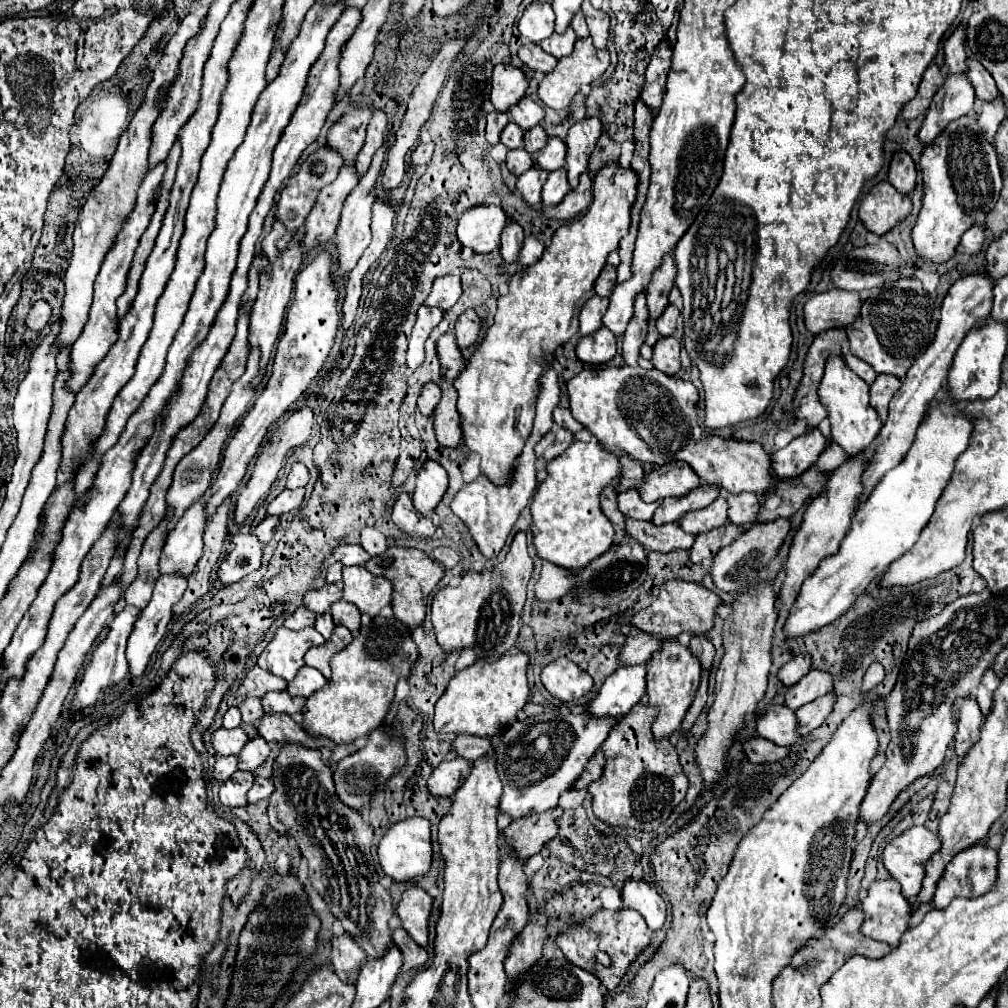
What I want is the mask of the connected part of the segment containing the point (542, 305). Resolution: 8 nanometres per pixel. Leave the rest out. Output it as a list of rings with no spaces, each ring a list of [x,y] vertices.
[[[618,163],[606,165],[598,171],[592,185],[592,203],[578,219],[562,225],[552,235],[552,243],[546,247],[542,259],[532,267],[518,271],[510,279],[510,293],[498,297],[498,311],[494,323],[488,327],[482,343],[474,349],[464,369],[454,381],[458,391],[458,413],[462,425],[462,445],[480,455],[480,473],[494,485],[508,481],[510,471],[522,447],[532,431],[534,407],[540,389],[542,359],[550,359],[560,345],[564,345],[578,331],[578,311],[594,295],[594,281],[598,279],[610,251],[618,249],[618,243],[628,235],[630,207],[636,199],[636,175],[630,169],[622,169]]]

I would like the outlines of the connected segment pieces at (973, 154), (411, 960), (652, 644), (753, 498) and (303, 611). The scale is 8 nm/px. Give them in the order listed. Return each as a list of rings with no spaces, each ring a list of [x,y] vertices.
[[[964,115],[950,123],[950,127],[942,131],[942,137],[924,149],[920,171],[924,179],[924,199],[912,229],[912,243],[918,257],[938,265],[952,259],[956,251],[976,255],[984,243],[984,229],[976,223],[982,223],[982,217],[994,209],[1002,189],[1002,175],[998,171],[998,161],[994,159],[994,147],[984,141],[976,117]]]
[[[398,927],[392,933],[392,941],[394,945],[402,951],[404,955],[404,963],[402,963],[402,971],[412,971],[414,967],[424,967],[428,961],[428,953],[424,947],[420,947],[418,943],[414,943],[410,939],[410,935],[406,935],[406,931],[402,927]]]
[[[634,627],[628,629],[626,641],[620,649],[618,661],[620,665],[646,665],[650,659],[650,653],[658,651],[658,643],[662,643],[660,637],[656,635],[646,635],[642,631],[634,631]]]
[[[738,493],[726,495],[728,501],[728,519],[734,525],[746,525],[746,523],[754,523],[754,515],[758,515],[758,495],[750,495],[750,493]]]
[[[302,605],[302,607],[298,607],[292,615],[286,617],[284,627],[298,631],[298,629],[304,629],[304,627],[312,627],[312,625],[314,625],[314,619],[316,619],[316,615]]]

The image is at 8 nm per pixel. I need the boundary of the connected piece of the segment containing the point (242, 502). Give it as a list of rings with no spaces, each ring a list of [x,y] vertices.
[[[302,407],[302,409],[296,411],[290,419],[286,419],[286,421],[276,429],[276,433],[266,441],[264,449],[260,449],[260,453],[258,453],[258,457],[256,457],[256,463],[254,463],[254,469],[252,469],[252,475],[250,475],[248,483],[240,489],[238,499],[236,499],[236,511],[234,511],[234,521],[236,521],[236,525],[244,523],[244,519],[252,513],[252,509],[258,505],[258,501],[268,495],[272,483],[274,483],[276,477],[278,477],[278,471],[280,471],[280,467],[282,467],[284,457],[288,455],[288,451],[290,451],[292,447],[298,447],[298,445],[302,445],[302,443],[308,439],[310,431],[312,431],[312,423],[314,423],[314,413],[312,413],[312,409],[310,409],[310,407]]]

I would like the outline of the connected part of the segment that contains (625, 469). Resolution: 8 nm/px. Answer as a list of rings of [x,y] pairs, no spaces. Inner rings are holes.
[[[622,455],[620,457],[620,465],[622,465],[622,475],[620,475],[622,479],[616,485],[616,491],[622,493],[622,491],[628,491],[628,489],[638,487],[638,483],[642,481],[642,475],[644,475],[642,465],[636,459],[630,459],[628,455]]]

